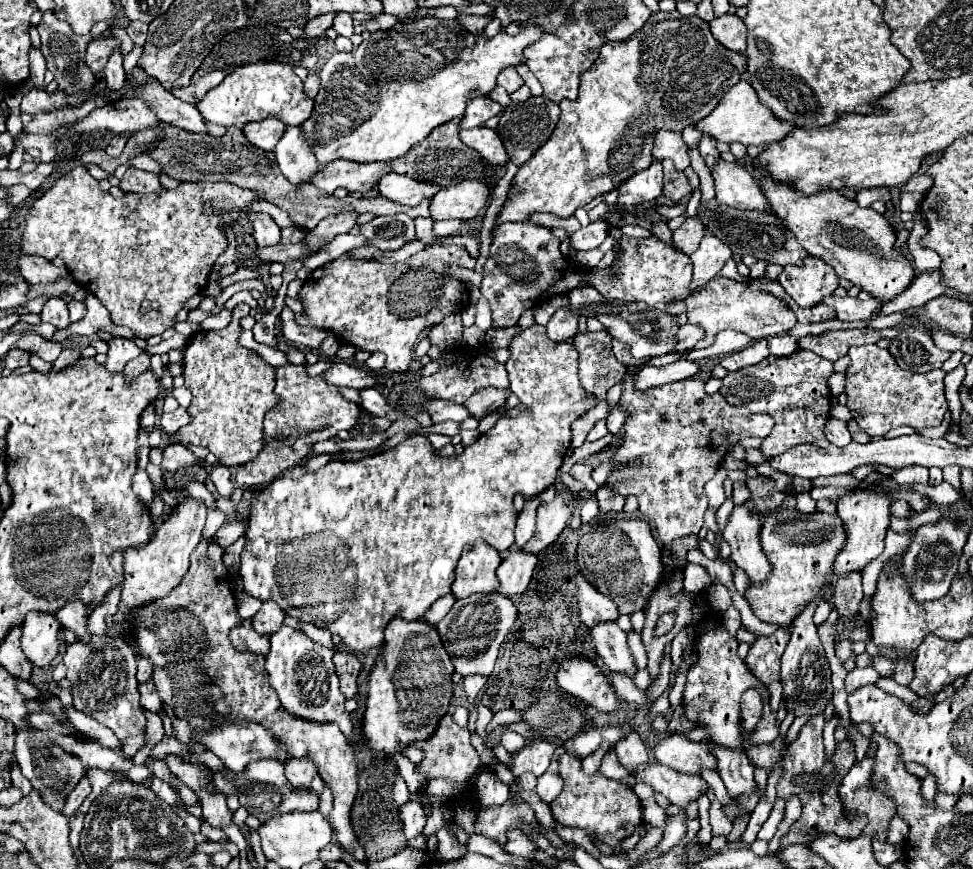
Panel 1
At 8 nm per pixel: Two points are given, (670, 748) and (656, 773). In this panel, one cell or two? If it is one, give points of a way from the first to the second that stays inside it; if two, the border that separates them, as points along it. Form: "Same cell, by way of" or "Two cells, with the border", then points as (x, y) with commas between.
Two cells, with the border (653, 761), (655, 763), (666, 765), (672, 770), (676, 770), (681, 774), (696, 774), (697, 776), (700, 776)

